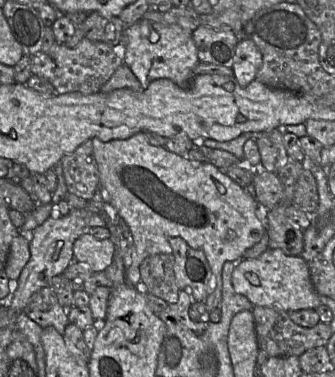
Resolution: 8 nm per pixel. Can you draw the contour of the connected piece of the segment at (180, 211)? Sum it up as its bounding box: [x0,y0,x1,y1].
[91,132,267,314]

